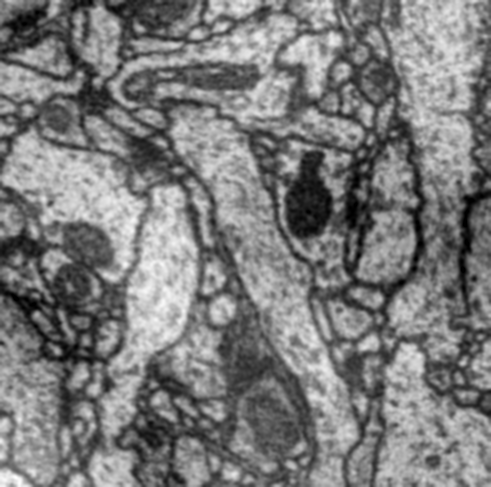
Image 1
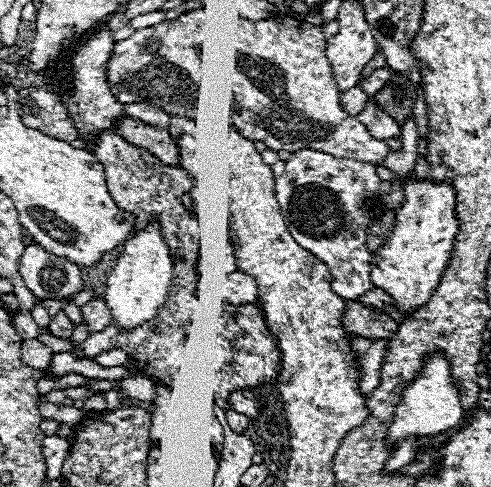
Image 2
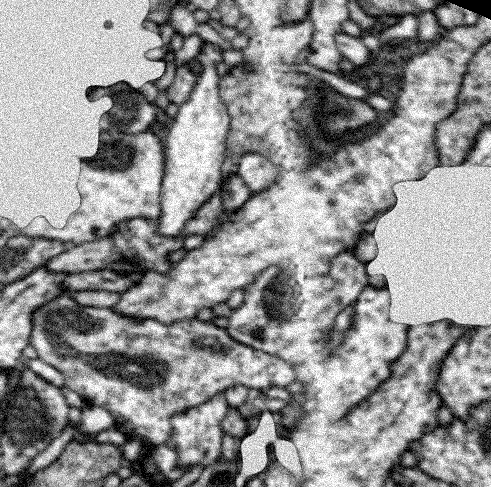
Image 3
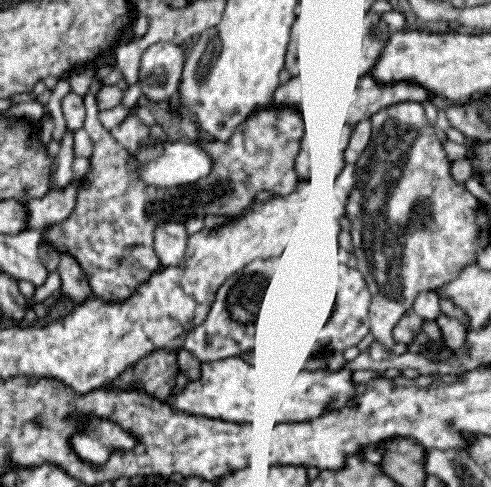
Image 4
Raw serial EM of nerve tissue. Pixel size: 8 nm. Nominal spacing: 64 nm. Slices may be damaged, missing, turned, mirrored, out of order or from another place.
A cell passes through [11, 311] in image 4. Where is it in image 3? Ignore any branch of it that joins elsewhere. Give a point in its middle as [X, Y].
[355, 51]

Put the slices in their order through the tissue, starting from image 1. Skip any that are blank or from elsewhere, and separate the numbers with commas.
1, 3, 2, 4

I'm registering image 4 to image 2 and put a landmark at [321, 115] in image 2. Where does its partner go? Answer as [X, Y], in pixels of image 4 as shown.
[403, 277]

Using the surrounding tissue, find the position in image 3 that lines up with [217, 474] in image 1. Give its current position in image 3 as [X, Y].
[317, 42]

